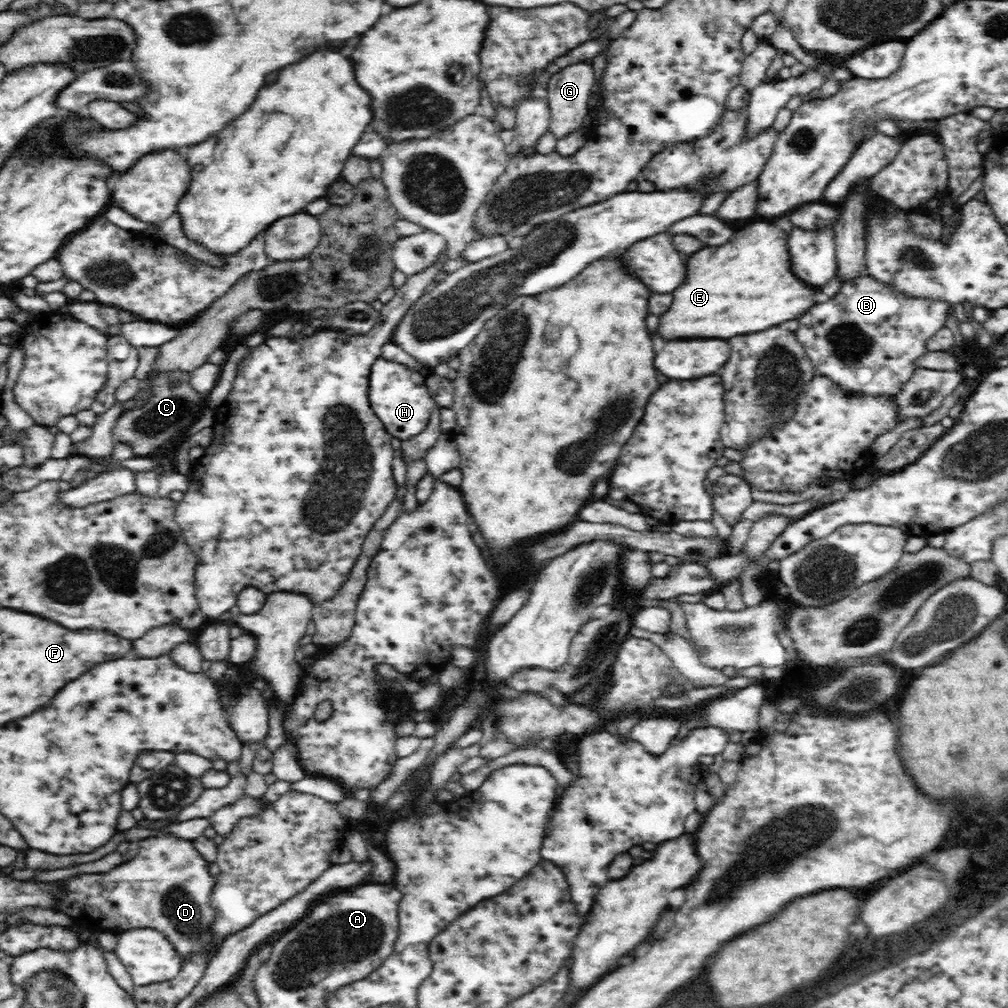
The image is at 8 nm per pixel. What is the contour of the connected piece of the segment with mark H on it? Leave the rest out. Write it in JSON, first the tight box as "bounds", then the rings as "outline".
{"bounds":[368,360,438,440],"outline":[[[376,360],[370,370],[368,378],[368,402],[374,410],[374,414],[382,420],[386,426],[386,432],[400,440],[408,440],[412,436],[420,434],[432,416],[432,412],[438,408],[438,404],[432,400],[425,386],[424,376],[418,372],[410,372],[408,367],[402,364],[394,364],[388,360]]]}

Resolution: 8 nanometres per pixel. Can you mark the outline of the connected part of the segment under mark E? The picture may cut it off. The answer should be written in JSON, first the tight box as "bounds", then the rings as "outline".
{"bounds":[652,222,812,340],"outline":[[[756,222],[736,232],[734,238],[722,248],[704,248],[686,260],[686,280],[672,290],[672,304],[660,314],[658,328],[652,338],[676,340],[676,338],[734,338],[752,332],[760,332],[794,319],[798,312],[806,312],[812,306],[812,294],[788,274],[788,250],[786,234],[772,224]]]}

